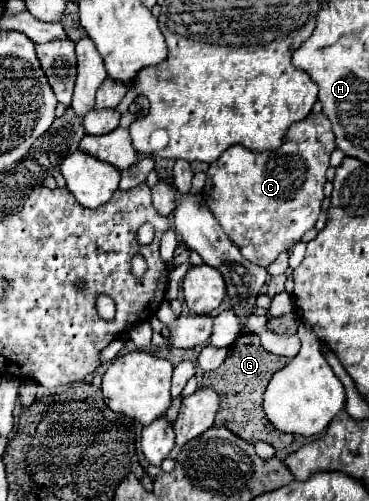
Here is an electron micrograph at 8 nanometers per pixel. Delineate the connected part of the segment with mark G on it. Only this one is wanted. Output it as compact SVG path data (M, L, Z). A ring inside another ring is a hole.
M252 332L240 334L236 338L236 342L230 346L230 352L228 352L228 358L224 360L224 364L212 372L204 372L204 376L202 376L202 388L212 388L220 396L220 410L216 414L214 426L226 426L228 430L232 430L236 436L244 438L246 442L264 440L264 442L272 444L276 450L288 448L294 442L294 436L282 434L276 428L272 428L272 424L266 420L264 408L262 408L262 396L264 396L264 390L266 390L272 374L278 372L280 368L284 368L286 362L288 360L284 356L276 356L276 354L270 354L268 350L264 350L258 334L252 334Z

